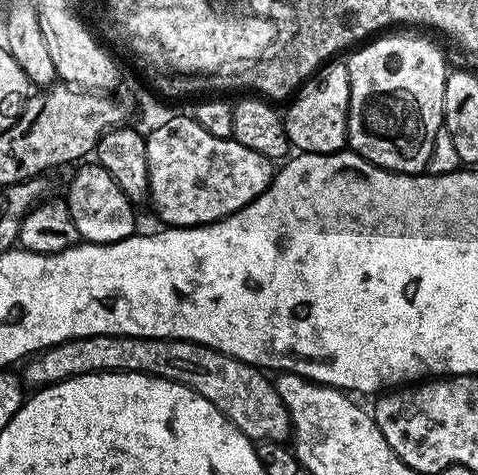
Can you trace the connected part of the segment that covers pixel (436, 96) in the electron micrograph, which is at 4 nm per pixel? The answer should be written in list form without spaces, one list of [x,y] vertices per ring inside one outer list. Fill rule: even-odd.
[[[389,32],[374,37],[348,55],[351,92],[347,146],[381,170],[420,174],[435,148],[436,133],[445,125],[443,88],[447,84],[447,65],[444,52],[431,39],[408,38],[405,34]]]

